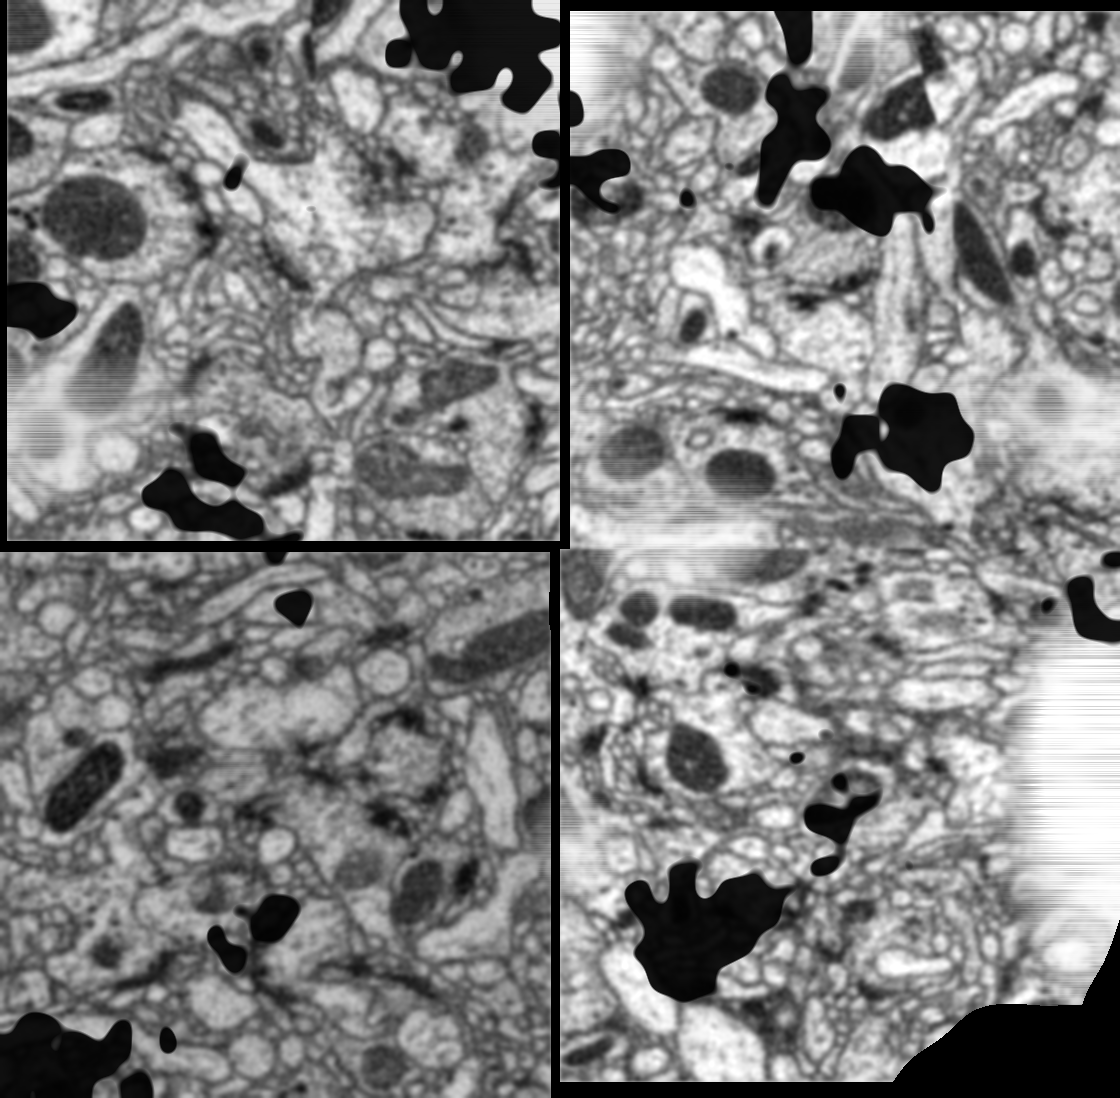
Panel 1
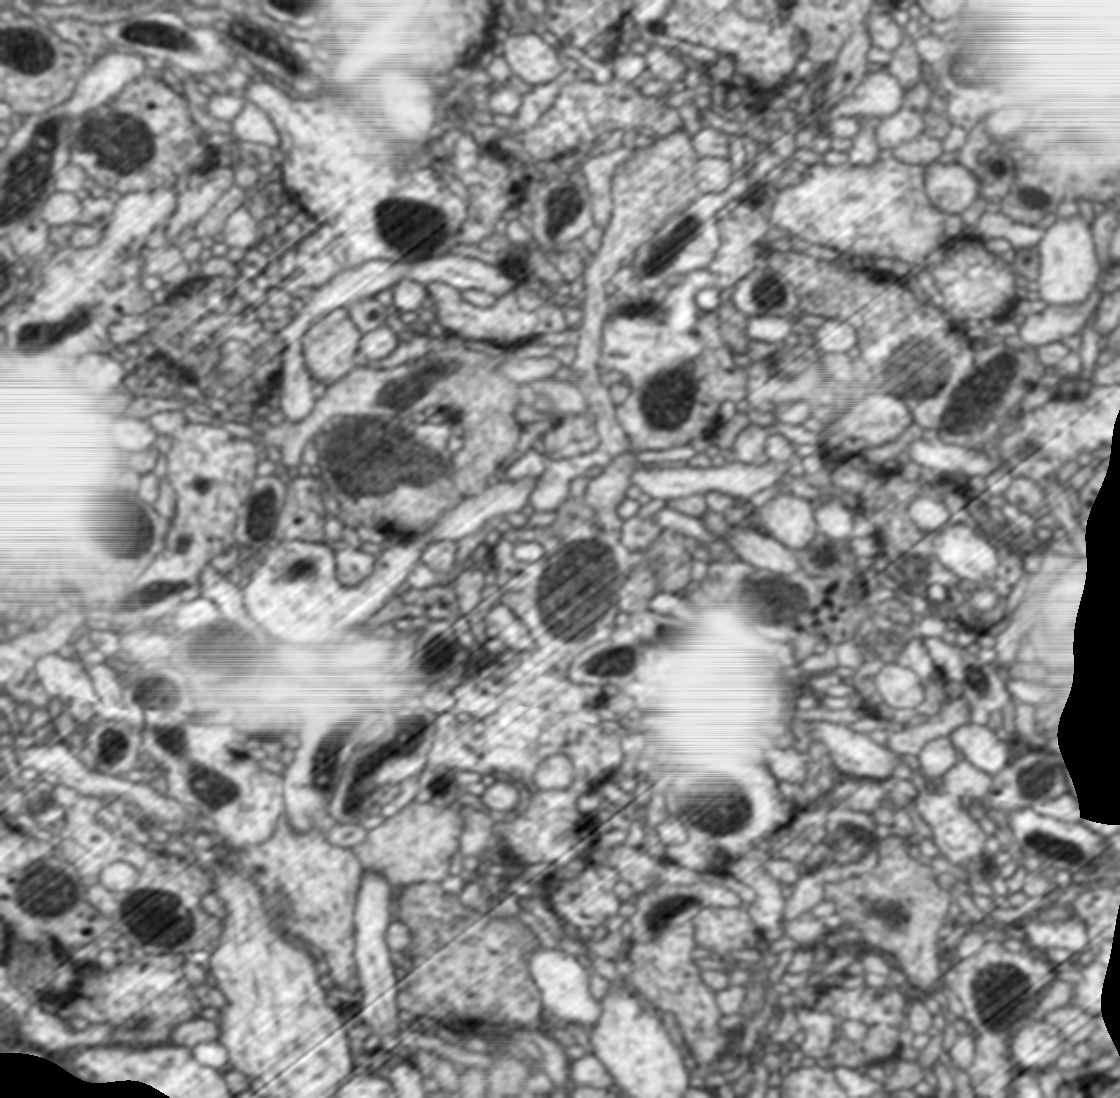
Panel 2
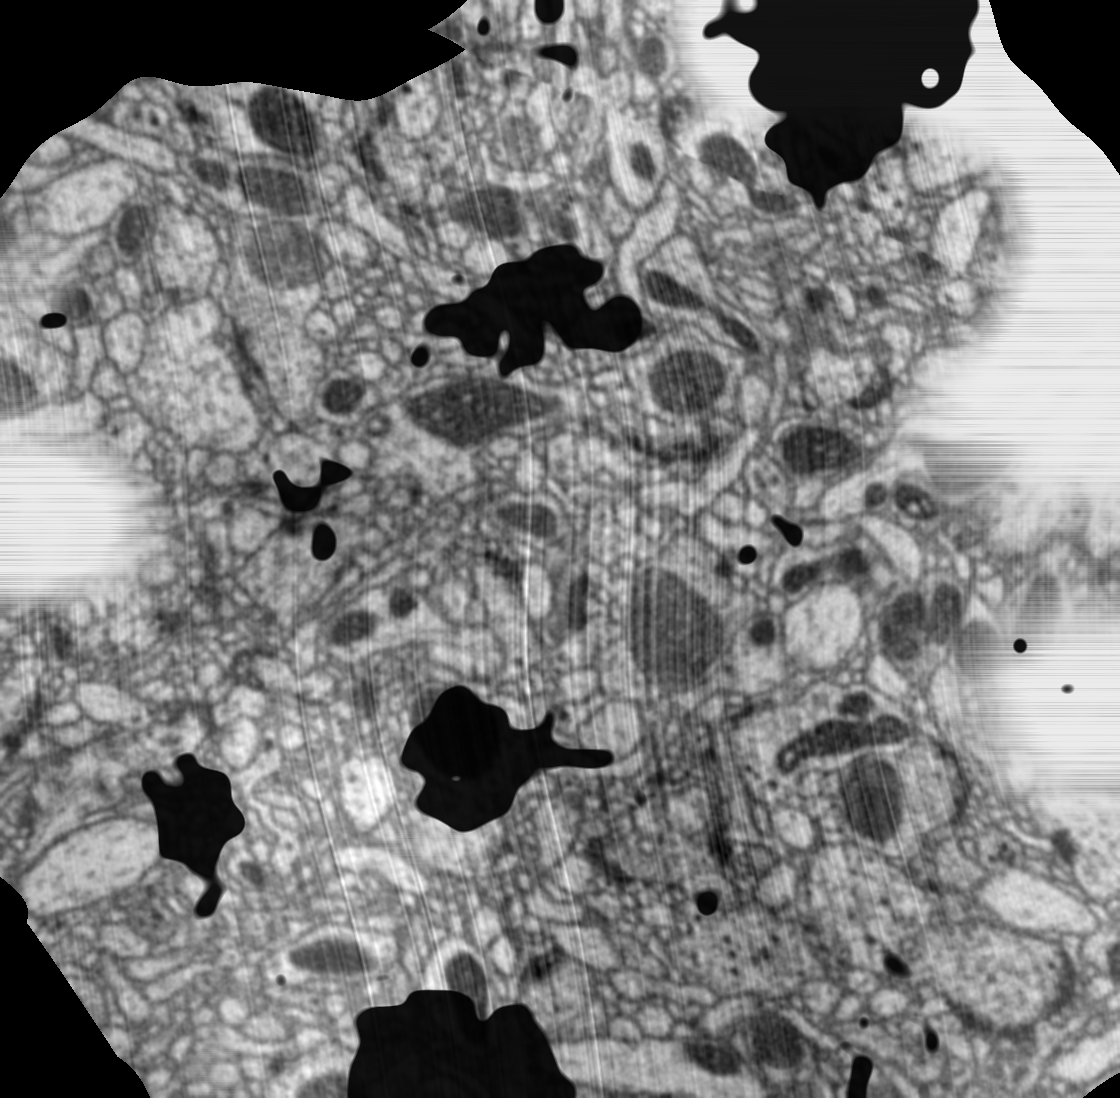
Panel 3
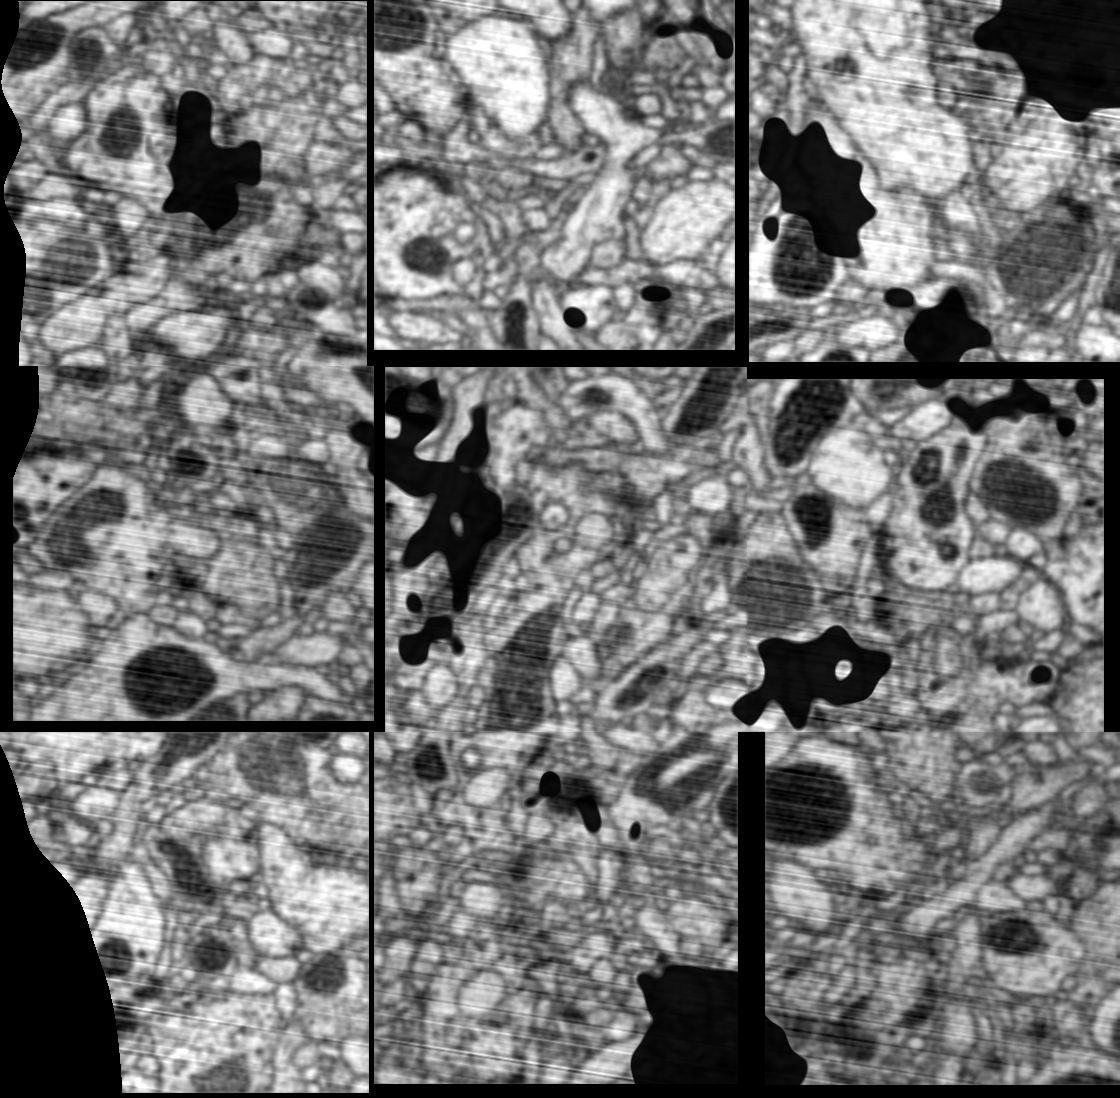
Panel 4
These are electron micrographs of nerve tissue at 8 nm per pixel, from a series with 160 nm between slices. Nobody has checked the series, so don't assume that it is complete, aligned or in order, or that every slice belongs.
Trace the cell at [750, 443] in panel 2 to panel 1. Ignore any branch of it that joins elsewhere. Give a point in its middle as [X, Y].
[222, 1009]

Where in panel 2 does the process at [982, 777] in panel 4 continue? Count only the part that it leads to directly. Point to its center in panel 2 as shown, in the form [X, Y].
[241, 231]

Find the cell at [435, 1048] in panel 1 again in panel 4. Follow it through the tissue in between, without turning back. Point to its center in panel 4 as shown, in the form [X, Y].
[109, 534]

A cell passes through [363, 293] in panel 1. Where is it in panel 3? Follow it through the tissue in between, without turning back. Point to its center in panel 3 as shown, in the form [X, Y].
[565, 717]

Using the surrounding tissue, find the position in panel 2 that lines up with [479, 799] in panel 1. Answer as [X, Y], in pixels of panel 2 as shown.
[1053, 333]

